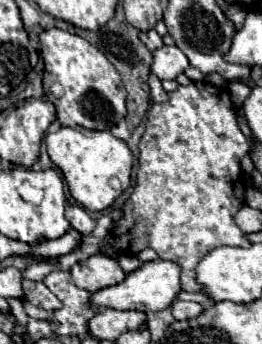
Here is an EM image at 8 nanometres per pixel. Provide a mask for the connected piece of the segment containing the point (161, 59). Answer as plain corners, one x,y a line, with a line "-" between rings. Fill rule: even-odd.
162,46
152,52
152,74
160,80
174,80
188,68
188,58
178,46

